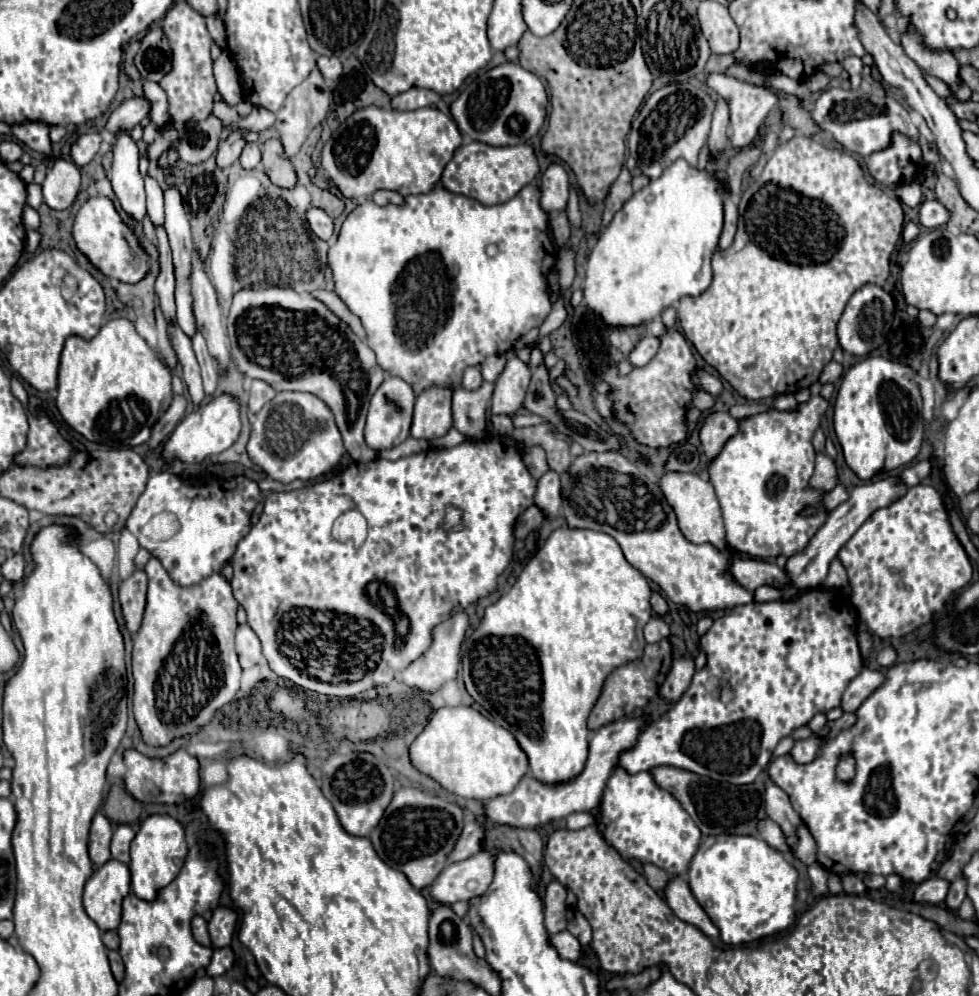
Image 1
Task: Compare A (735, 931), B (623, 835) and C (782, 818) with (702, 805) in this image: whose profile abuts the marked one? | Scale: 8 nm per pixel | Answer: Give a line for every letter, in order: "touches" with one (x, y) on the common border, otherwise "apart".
A: touches (731, 833)
B: touches (676, 801)
C: touches (764, 797)

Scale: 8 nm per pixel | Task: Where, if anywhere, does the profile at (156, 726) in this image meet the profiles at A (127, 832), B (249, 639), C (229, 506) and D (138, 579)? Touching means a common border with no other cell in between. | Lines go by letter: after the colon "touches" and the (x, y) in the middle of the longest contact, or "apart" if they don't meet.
A: apart
B: touches (235, 645)
C: touches (172, 578)
D: touches (145, 603)

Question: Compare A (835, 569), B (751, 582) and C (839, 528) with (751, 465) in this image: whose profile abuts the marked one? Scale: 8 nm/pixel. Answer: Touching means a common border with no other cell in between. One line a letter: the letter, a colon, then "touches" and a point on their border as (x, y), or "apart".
A: apart
B: touches (761, 558)
C: touches (810, 538)

